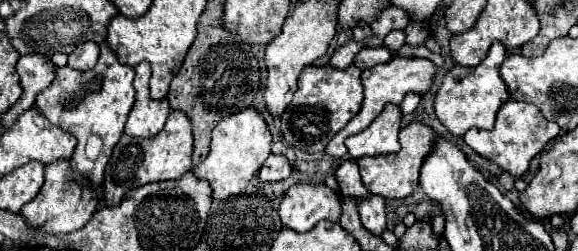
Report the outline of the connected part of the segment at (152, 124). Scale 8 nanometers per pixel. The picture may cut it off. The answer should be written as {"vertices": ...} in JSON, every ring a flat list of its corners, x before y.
{"vertices":[[146,61,134,67,134,89,136,89,136,103,126,121,126,133,130,137,154,137,162,131,166,117,170,113,170,105,166,99,154,99,148,91,150,79,150,65]]}

